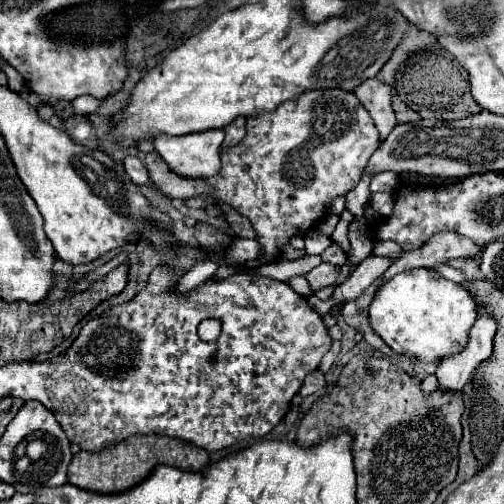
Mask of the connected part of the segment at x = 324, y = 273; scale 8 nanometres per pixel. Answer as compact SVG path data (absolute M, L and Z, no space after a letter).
M321 263L321 265L317 265L315 269L311 269L305 275L305 279L309 281L309 287L311 287L313 293L319 291L319 289L323 289L323 287L335 285L337 277L339 277L339 269L333 267L333 265L329 265L329 263Z

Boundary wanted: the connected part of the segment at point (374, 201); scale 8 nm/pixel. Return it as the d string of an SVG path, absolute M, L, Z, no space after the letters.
M373 193L371 195L371 207L379 215L391 215L393 213L393 195L391 193Z

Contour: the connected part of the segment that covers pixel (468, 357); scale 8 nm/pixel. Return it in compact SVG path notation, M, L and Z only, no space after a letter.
M479 311L477 321L471 327L469 347L461 351L461 355L453 355L453 359L445 359L439 363L435 375L439 379L439 391L455 393L461 391L475 375L475 369L485 363L493 349L493 335L495 335L495 321L491 315Z

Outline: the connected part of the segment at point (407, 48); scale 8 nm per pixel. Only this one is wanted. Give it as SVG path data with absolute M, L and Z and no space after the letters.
M409 23L409 25L407 25L407 31L405 31L405 37L403 37L401 43L393 49L389 61L387 61L385 67L383 67L383 73L381 73L381 71L377 73L377 81L395 87L395 75L399 73L401 65L405 63L405 59L411 57L413 53L425 51L425 49L435 49L435 47L437 47L437 41L435 41L435 37L433 37L431 33L421 31L421 29L417 29L413 23Z

